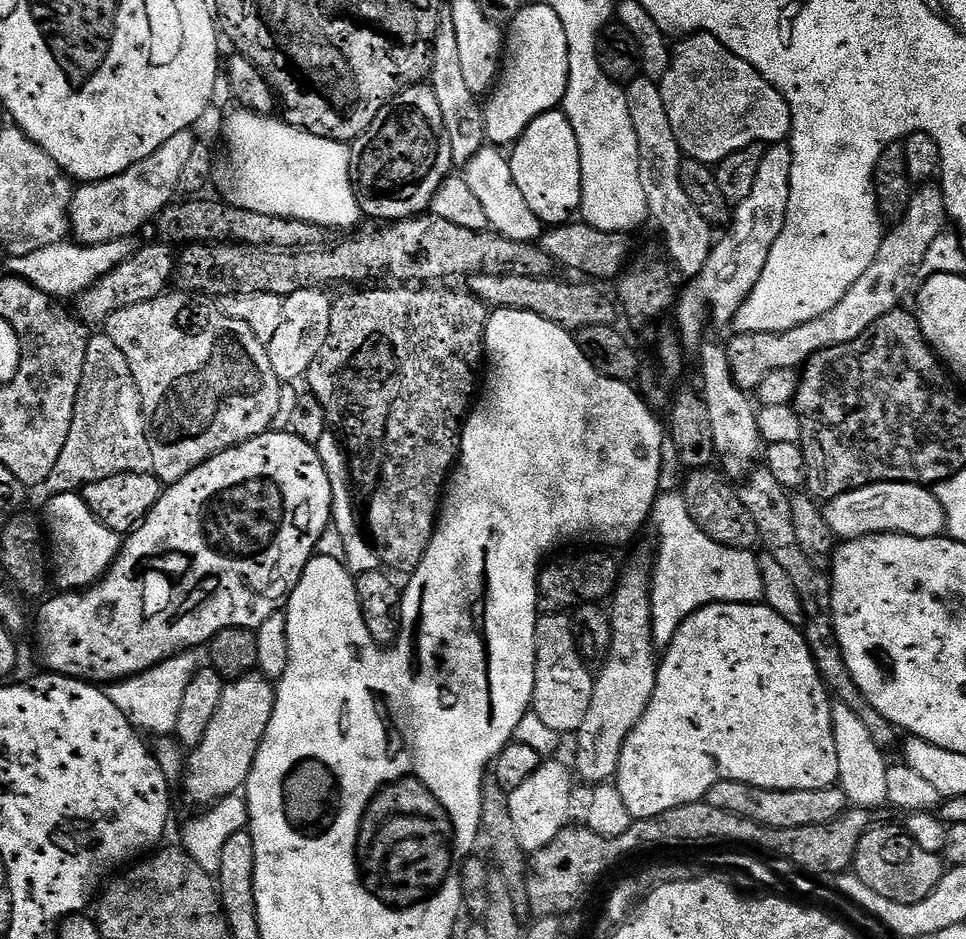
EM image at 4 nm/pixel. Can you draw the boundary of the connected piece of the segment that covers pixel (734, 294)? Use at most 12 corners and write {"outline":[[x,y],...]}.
{"outline":[[792,149],[765,151],[750,198],[674,304],[701,343],[762,278],[786,224]]}

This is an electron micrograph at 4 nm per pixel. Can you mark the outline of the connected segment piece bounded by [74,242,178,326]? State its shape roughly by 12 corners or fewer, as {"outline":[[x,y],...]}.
{"outline":[[173,245],[137,247],[75,297],[75,315],[103,325],[118,310],[165,295]]}

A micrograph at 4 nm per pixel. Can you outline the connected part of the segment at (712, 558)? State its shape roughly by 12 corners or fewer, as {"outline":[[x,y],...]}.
{"outline":[[661,491],[652,639],[708,604],[763,601],[759,559],[711,540]]}

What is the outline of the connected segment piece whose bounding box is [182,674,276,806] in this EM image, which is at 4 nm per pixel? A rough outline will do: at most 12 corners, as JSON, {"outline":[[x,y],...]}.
{"outline":[[244,676],[191,749],[182,773],[194,803],[247,785],[276,684]]}

